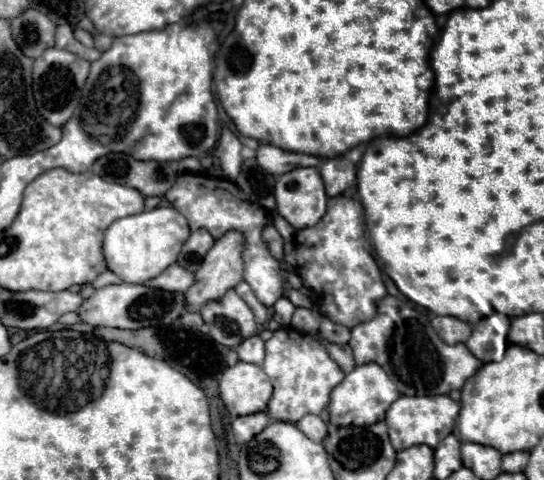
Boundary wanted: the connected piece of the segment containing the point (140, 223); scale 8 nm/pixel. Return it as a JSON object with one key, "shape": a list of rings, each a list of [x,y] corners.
{"shape":[[[156,207],[138,215],[114,221],[104,233],[104,257],[108,269],[124,283],[146,283],[158,277],[176,257],[190,235],[188,221],[172,207]]]}

